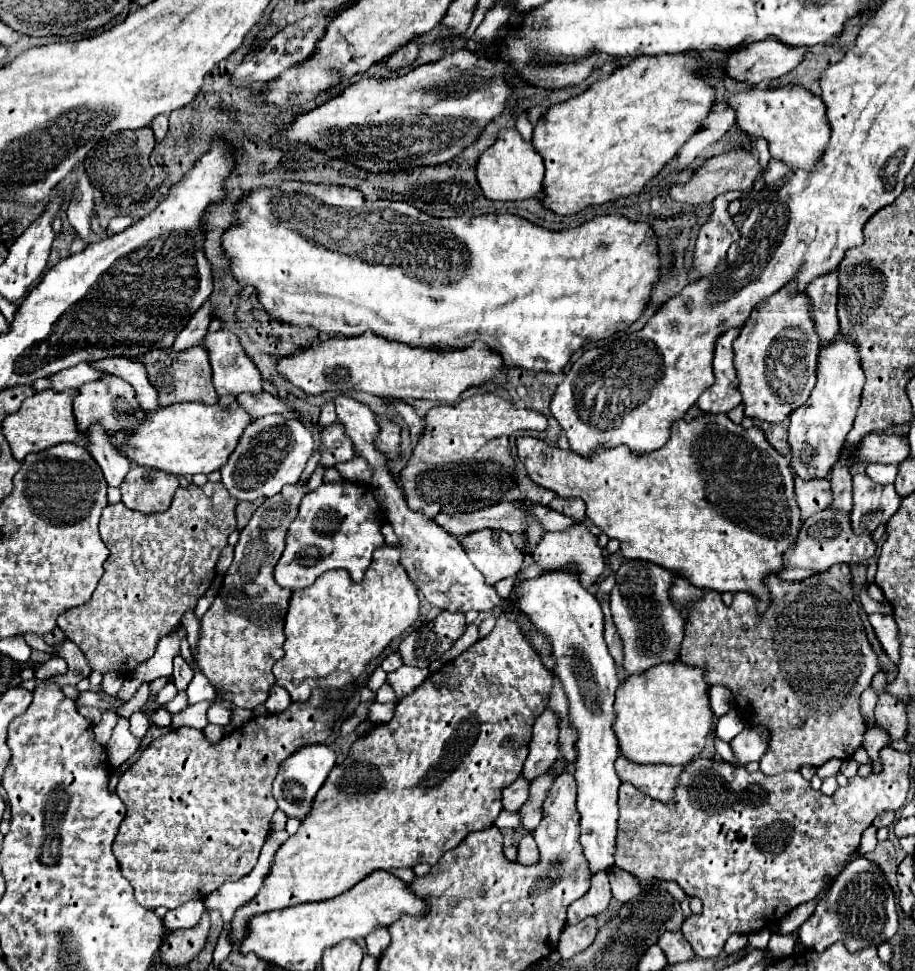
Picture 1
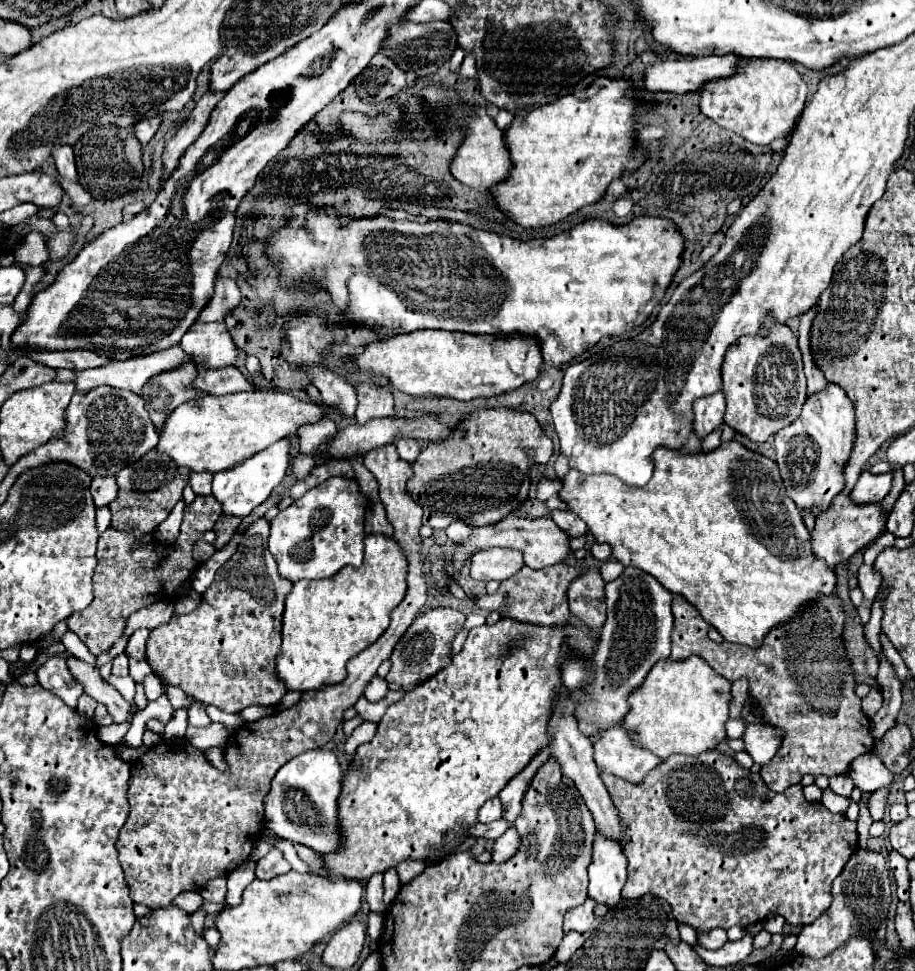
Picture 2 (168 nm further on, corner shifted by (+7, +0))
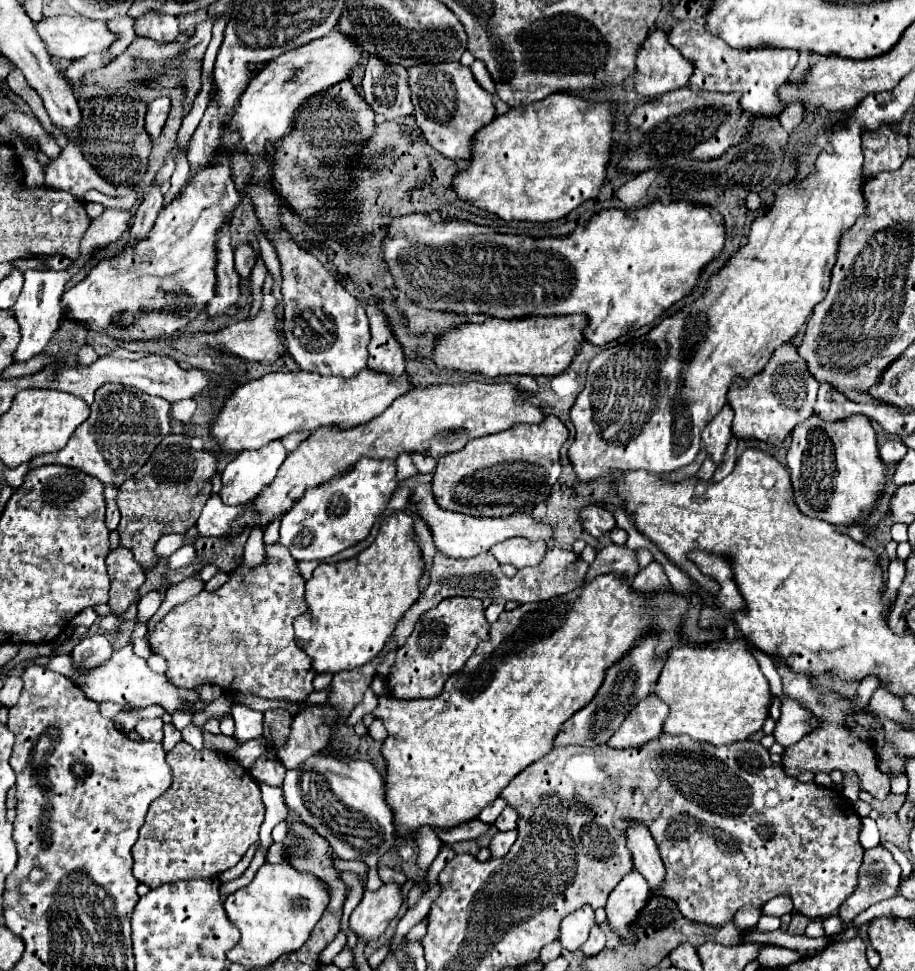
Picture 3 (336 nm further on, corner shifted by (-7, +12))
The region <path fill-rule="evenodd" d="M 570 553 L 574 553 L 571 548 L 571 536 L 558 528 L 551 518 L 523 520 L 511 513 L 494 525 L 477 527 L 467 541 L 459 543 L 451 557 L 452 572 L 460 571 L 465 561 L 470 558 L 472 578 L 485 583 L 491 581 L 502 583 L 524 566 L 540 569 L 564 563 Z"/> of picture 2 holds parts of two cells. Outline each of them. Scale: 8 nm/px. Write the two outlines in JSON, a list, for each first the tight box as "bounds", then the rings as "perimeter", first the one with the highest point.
[{"bounds":[451,513,574,572],"perimeter":[[[511,513],[506,518],[495,522],[494,525],[477,527],[467,541],[459,543],[451,557],[452,572],[460,571],[465,561],[471,558],[477,549],[495,547],[519,550],[523,555],[524,565],[534,569],[564,563],[570,553],[574,553],[571,548],[571,536],[558,528],[551,518],[527,518],[523,520],[518,515]]]},{"bounds":[470,547,525,583],"perimeter":[[[504,547],[477,549],[470,559],[470,576],[485,583],[502,583],[525,566],[519,550]]]}]

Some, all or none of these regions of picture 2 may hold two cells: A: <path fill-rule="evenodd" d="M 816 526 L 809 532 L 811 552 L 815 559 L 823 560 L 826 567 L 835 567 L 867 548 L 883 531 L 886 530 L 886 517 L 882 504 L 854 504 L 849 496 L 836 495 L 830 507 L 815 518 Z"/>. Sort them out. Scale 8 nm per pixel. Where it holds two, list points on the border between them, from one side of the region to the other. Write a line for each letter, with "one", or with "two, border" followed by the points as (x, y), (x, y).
A: one

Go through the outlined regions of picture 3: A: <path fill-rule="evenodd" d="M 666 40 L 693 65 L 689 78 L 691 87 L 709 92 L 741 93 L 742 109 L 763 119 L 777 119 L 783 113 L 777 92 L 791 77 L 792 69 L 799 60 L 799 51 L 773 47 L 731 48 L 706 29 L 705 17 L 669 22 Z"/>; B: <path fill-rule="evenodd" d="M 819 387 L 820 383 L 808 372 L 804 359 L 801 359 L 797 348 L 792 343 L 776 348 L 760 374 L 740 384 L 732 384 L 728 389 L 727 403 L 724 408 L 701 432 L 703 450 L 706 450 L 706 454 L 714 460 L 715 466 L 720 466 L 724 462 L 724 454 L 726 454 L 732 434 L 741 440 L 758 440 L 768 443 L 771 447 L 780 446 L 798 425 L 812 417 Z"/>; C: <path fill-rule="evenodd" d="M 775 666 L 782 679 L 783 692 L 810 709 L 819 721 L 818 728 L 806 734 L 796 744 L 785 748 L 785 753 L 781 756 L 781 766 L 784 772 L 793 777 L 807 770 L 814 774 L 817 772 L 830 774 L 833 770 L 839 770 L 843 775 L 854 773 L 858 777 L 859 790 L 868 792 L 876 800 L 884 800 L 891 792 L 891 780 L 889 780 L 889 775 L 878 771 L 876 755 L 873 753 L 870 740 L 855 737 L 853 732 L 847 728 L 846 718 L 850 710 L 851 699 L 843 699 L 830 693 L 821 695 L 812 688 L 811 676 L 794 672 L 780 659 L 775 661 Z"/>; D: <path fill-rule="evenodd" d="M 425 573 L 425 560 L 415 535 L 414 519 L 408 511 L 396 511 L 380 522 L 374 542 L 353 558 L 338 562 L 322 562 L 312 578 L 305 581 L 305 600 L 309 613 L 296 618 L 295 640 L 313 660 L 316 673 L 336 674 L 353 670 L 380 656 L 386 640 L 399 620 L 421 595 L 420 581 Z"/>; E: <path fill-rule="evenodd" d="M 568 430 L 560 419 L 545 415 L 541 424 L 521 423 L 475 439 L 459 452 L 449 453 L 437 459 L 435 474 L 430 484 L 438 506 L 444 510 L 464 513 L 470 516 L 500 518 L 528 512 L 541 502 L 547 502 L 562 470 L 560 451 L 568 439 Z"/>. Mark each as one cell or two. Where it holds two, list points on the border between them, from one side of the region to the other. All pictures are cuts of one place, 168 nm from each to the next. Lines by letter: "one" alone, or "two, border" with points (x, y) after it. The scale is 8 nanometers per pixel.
A: one
B: two, border (727, 402), (727, 405), (732, 410), (731, 431), (733, 433)
C: one
D: one
E: one

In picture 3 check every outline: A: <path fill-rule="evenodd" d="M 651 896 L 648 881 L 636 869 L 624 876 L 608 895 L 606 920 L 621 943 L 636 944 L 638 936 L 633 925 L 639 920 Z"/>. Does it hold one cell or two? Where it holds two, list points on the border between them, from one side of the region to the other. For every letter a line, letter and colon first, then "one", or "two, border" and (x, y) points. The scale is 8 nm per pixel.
A: one

